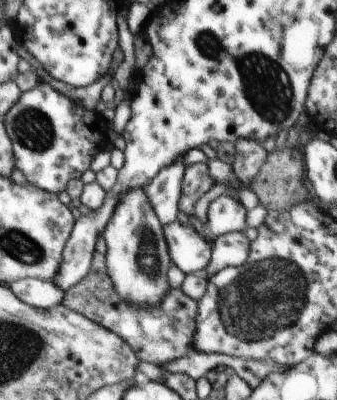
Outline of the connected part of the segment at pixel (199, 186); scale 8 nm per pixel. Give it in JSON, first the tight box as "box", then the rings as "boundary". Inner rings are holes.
{"box":[179,163,217,216],"boundary":[[[194,163],[184,170],[179,211],[188,216],[194,214],[195,202],[209,192],[217,182],[209,175],[207,163]]]}

